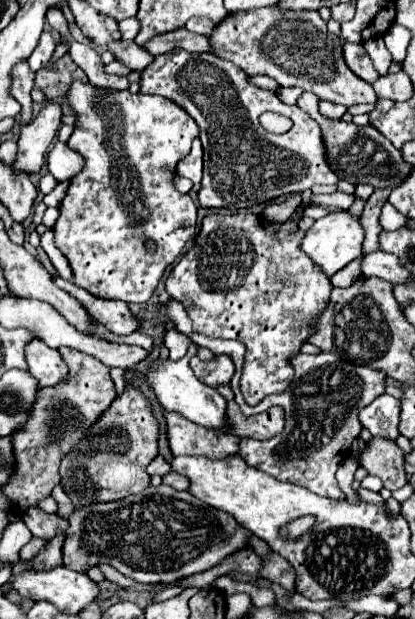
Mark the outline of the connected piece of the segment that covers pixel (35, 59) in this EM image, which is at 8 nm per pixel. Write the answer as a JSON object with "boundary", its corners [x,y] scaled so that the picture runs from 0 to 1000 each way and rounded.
{"boundary":[[[104,52],[104,55],[99,55],[99,65],[94,65],[94,71],[89,71],[89,78],[80,81],[80,87],[75,87],[70,97],[65,97],[80,116],[89,116],[94,110],[104,110],[104,107],[118,100],[118,94],[123,94],[133,74],[137,74],[137,68],[123,61],[123,55],[118,55],[118,52]]]}

